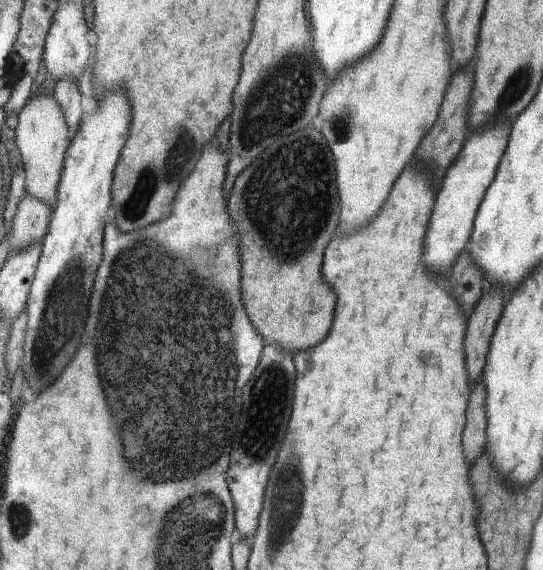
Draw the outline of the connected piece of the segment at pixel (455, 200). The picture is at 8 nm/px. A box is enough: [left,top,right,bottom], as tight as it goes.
[423,120,511,269]

